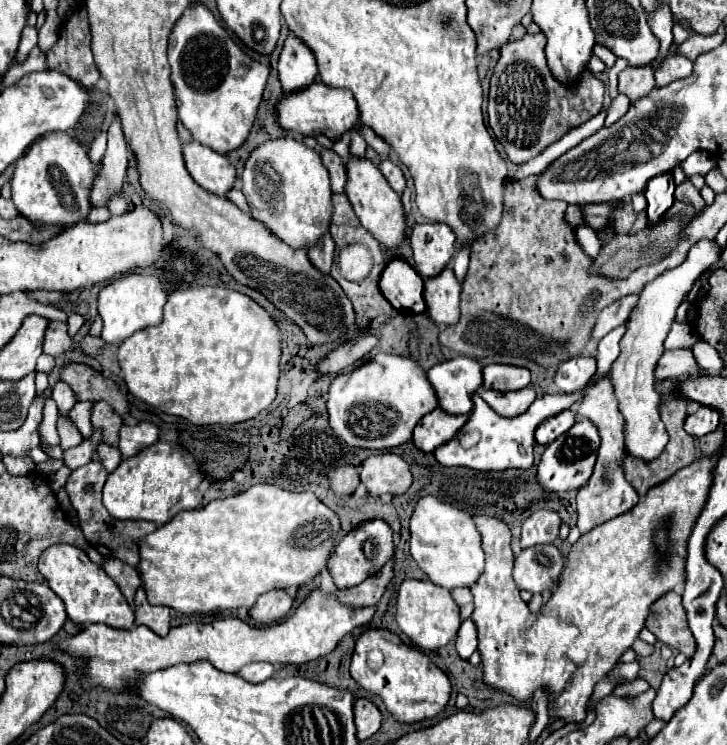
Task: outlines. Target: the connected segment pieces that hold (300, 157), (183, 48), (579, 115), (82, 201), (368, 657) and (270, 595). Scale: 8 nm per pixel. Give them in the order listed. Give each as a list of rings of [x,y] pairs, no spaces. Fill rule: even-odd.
[[[292,137],[266,141],[250,153],[242,171],[242,193],[250,205],[250,217],[292,249],[314,247],[330,227],[332,189],[328,171],[314,149]],[[268,167],[270,179],[264,173]]]
[[[188,5],[168,43],[172,85],[178,105],[178,119],[192,133],[194,141],[212,147],[220,155],[242,147],[256,121],[268,67],[250,59],[202,5]]]
[[[524,35],[500,47],[500,59],[490,79],[488,125],[504,147],[508,159],[516,165],[530,161],[550,143],[558,141],[570,129],[592,119],[604,99],[604,83],[590,71],[584,71],[578,87],[566,89],[558,83],[546,63],[544,35]]]
[[[46,133],[36,143],[32,143],[32,147],[16,161],[16,169],[12,177],[12,201],[20,211],[20,215],[24,215],[36,227],[56,225],[56,227],[68,229],[88,219],[88,213],[92,209],[90,191],[92,191],[94,175],[96,175],[96,169],[88,159],[86,149],[74,137],[70,137],[68,133]]]
[[[366,629],[356,639],[350,675],[360,687],[380,695],[386,709],[394,715],[396,721],[402,723],[430,719],[438,715],[450,699],[450,679],[446,673],[438,669],[422,651],[402,643],[400,637],[388,629]],[[368,662],[376,669],[370,669]]]
[[[284,589],[268,591],[268,593],[264,593],[264,595],[258,597],[258,601],[254,603],[254,607],[250,609],[250,617],[258,625],[270,625],[270,623],[282,621],[290,613],[292,601],[294,599]]]

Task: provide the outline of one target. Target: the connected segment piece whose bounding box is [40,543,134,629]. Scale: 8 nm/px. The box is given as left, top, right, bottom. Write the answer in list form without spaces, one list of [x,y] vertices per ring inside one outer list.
[[[66,543],[48,547],[48,551],[44,551],[44,555],[40,557],[40,573],[44,575],[50,589],[64,601],[66,615],[76,625],[104,623],[114,629],[134,627],[134,613],[120,593],[118,585],[96,563],[92,563],[80,547]]]

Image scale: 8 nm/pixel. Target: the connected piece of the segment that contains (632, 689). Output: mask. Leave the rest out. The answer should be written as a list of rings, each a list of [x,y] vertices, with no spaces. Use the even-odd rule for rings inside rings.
[[[637,678],[629,684],[621,684],[616,686],[613,691],[613,694],[618,697],[635,697],[641,693],[646,692],[650,688],[650,685],[647,681],[641,678]]]

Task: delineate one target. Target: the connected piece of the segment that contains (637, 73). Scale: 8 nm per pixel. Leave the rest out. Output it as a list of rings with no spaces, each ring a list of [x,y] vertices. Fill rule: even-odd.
[[[650,63],[642,67],[628,67],[618,75],[618,81],[618,91],[628,95],[630,101],[636,101],[654,89],[654,67]]]

